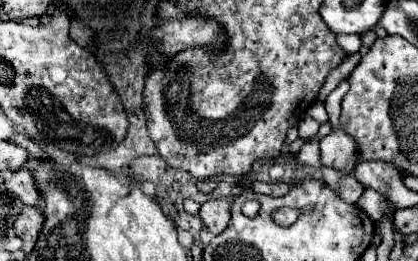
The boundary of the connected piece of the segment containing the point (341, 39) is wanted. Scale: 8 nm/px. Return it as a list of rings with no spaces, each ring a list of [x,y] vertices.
[[[337,35],[337,43],[345,49],[345,53],[357,53],[361,49],[361,37],[359,35]]]

